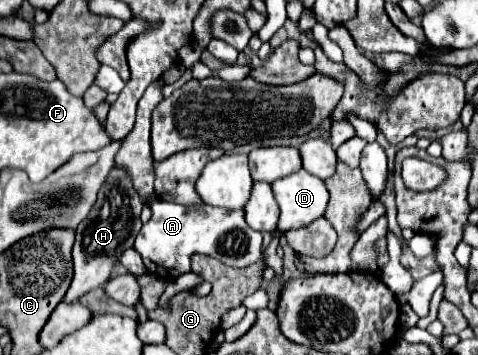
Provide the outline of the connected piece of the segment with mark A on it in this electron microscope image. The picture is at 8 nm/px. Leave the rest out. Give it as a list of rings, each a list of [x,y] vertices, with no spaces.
[[[154,201],[152,219],[142,227],[134,241],[134,249],[142,255],[146,271],[160,275],[164,279],[174,279],[190,271],[190,261],[194,253],[210,255],[228,267],[248,267],[262,259],[262,235],[248,227],[244,221],[244,211],[220,209],[210,205],[186,207],[168,201]]]

